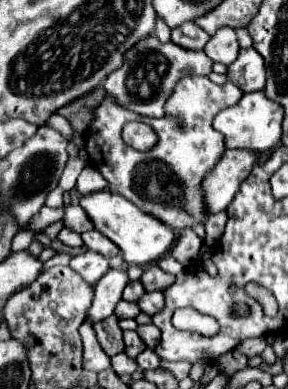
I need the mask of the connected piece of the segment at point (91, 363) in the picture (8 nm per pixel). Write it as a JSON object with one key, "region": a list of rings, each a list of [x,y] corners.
{"region":[[[84,322],[80,326],[80,336],[84,344],[84,368],[92,372],[100,372],[110,368],[110,358],[102,350],[102,346],[96,340],[96,332],[92,328],[92,322]]]}

